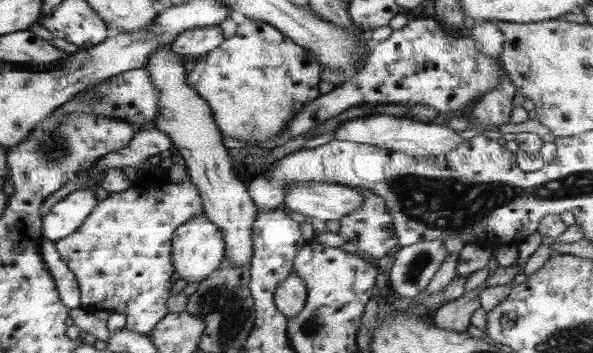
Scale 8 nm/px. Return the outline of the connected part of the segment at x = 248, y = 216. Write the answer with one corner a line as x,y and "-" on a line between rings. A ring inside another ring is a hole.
171,43
159,47
149,56
148,65
144,69
150,74
151,82
158,90
159,112
154,118
154,128
163,131
172,140
172,148
177,149
178,153
185,162
185,167
189,170
189,180
197,187
203,213
213,222
219,230
225,242
225,254
235,266
241,266
250,262
253,254
253,224
258,213
247,184
239,180
239,176
234,173
232,157
229,155
228,148
223,145
224,134
219,130
218,124
214,121
213,111
210,106
197,94
197,91
188,85
187,73
183,68
184,64
177,53
174,53

